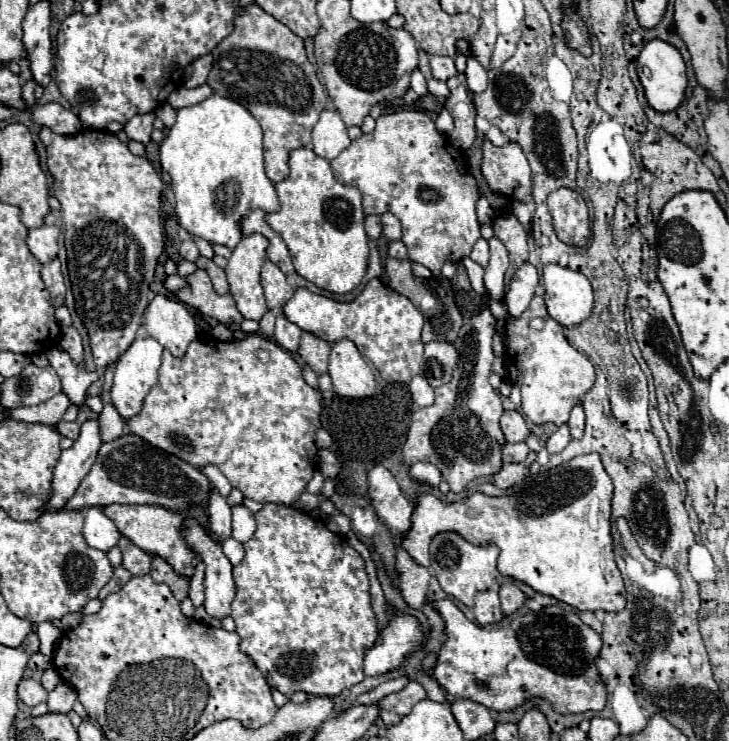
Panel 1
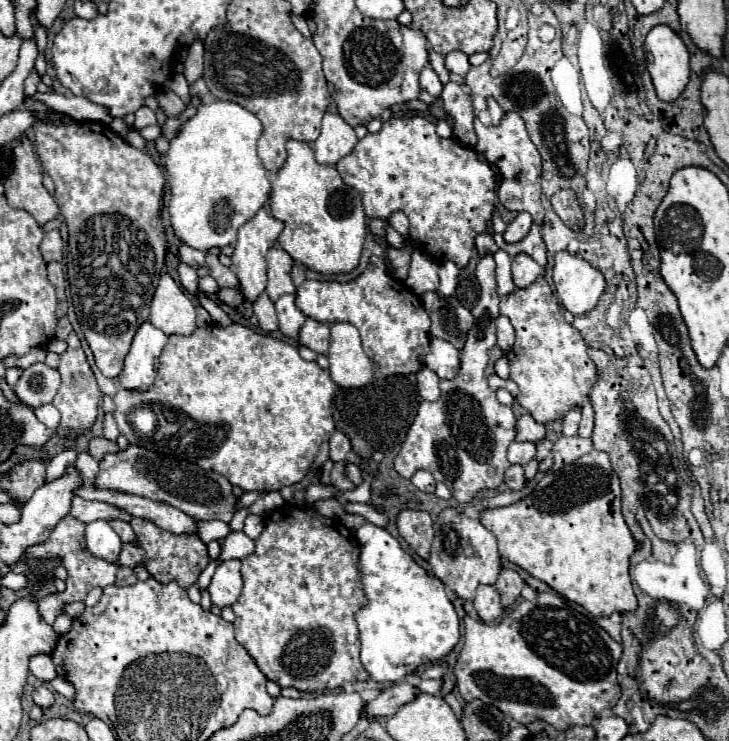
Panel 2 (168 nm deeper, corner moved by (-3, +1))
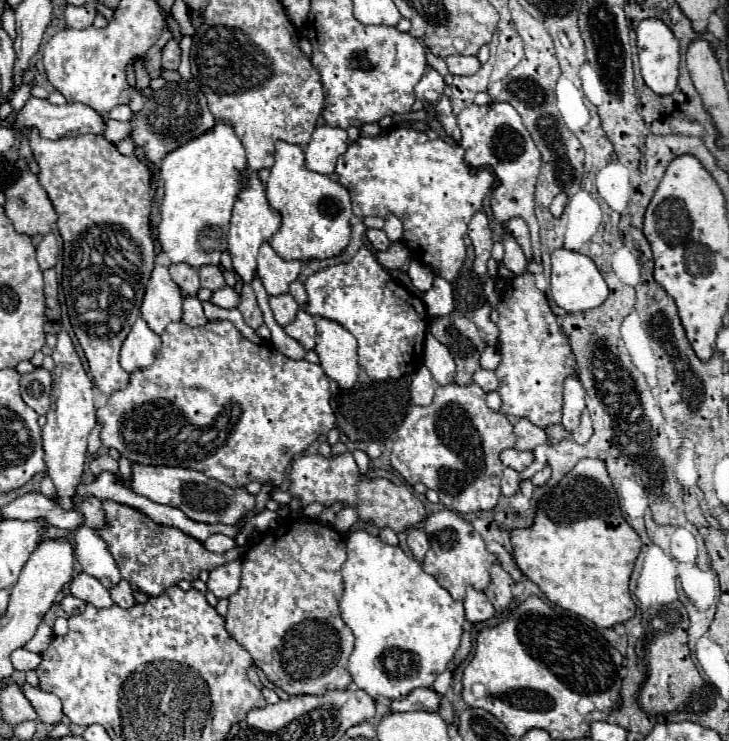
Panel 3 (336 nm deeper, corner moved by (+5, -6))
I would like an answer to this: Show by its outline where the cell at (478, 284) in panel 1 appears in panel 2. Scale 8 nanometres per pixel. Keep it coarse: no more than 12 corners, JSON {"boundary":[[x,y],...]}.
{"boundary":[[492,254],[454,380],[394,458],[470,502],[504,482],[516,416],[486,382],[500,314]]}

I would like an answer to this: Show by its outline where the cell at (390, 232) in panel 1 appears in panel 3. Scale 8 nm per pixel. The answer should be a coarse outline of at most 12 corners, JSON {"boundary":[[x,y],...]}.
{"boundary":[[388,215],[384,233],[390,241],[402,239],[402,223]]}

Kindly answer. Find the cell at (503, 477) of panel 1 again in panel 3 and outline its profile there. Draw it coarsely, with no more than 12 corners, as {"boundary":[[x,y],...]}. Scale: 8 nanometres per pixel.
{"boundary":[[504,469],[502,495],[514,495],[520,483],[514,469]]}

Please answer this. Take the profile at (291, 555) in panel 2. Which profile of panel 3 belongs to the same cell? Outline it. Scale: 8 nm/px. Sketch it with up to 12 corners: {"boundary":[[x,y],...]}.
{"boundary":[[264,533],[226,631],[288,695],[348,689],[344,537]]}

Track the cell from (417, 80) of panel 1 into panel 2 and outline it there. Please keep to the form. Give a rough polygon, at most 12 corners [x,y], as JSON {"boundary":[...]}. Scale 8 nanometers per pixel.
{"boundary":[[430,64],[420,74],[422,90],[432,96],[442,94],[442,82]]}

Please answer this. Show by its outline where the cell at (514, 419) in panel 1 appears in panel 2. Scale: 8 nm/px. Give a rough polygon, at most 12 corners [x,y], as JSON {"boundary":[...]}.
{"boundary":[[530,414],[516,424],[518,442],[540,442],[546,436],[544,424]]}

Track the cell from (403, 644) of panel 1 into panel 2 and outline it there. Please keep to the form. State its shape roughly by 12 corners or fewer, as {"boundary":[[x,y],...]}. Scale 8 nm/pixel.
{"boundary":[[386,528],[356,530],[360,662],[400,682],[450,654],[444,584]]}

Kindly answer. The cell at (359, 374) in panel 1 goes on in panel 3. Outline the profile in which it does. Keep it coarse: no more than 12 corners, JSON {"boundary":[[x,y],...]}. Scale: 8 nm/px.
{"boundary":[[316,317],[324,373],[350,389],[358,379],[356,339],[340,323]]}

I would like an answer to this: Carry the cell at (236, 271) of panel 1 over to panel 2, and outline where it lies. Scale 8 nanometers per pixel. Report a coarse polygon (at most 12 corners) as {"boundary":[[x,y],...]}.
{"boundary":[[260,208],[242,228],[230,270],[254,302],[266,288],[264,256],[284,224]]}

